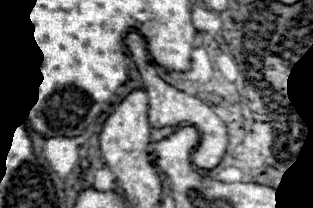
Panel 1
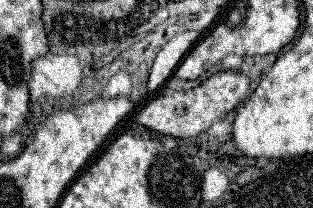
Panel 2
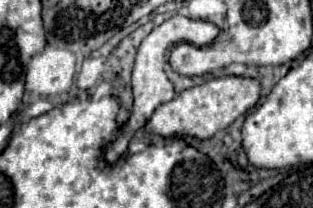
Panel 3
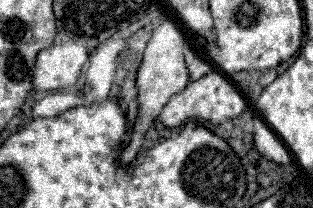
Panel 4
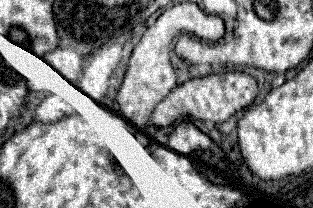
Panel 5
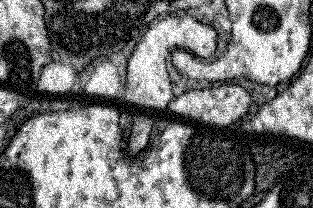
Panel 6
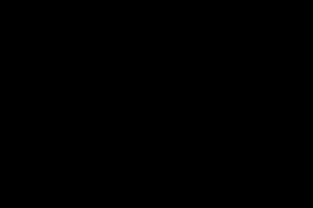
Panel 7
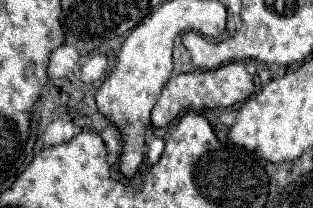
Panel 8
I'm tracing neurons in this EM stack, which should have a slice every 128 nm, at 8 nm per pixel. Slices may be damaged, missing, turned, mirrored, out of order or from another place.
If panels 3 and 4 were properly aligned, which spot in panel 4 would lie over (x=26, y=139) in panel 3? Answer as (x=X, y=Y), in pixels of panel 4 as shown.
(x=34, y=132)

